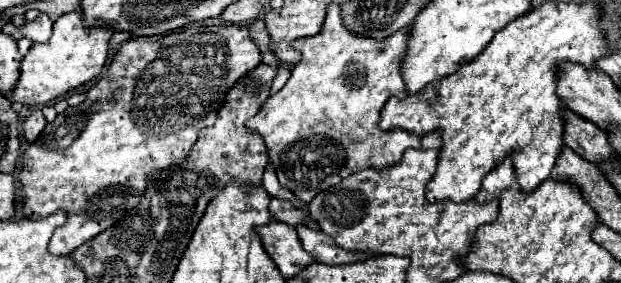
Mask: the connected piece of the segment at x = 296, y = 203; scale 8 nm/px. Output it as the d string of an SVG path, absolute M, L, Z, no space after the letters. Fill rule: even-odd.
M268 163L265 169L262 182L266 192L271 195L271 197L290 201L295 208L303 207L304 203L302 201L293 196L290 191L282 189L278 178L276 177L275 169L270 163Z

